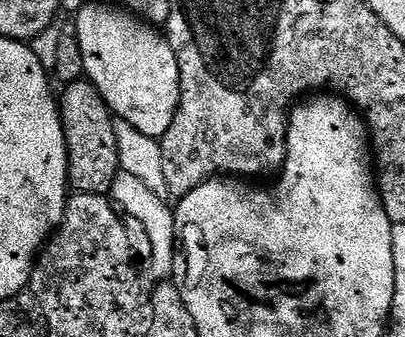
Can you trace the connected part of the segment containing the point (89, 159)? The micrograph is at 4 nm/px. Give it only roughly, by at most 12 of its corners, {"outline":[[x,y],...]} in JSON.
{"outline":[[88,79],[60,90],[70,186],[112,194],[115,118]]}

